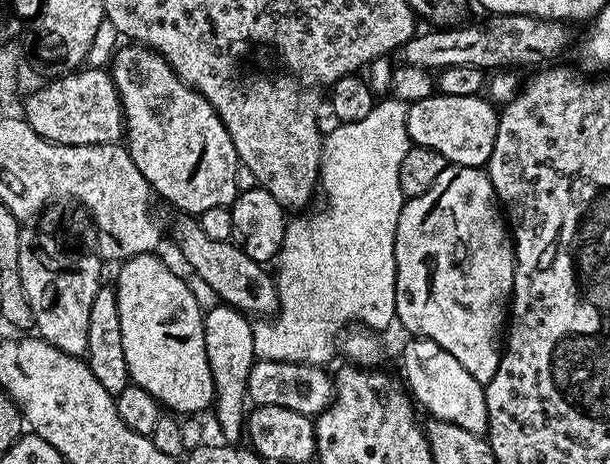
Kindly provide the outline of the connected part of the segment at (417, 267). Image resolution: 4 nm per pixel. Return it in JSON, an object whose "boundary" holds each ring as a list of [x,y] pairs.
{"boundary":[[[446,165],[445,171],[439,176],[439,180],[435,180],[435,184],[431,184],[431,188],[427,188],[427,192],[423,192],[423,196],[415,196],[408,199],[405,205],[401,207],[399,224],[395,228],[395,268],[397,269],[397,279],[395,280],[396,321],[398,323],[402,322],[410,330],[410,335],[419,338],[429,338],[435,344],[439,344],[439,348],[451,352],[451,356],[455,356],[455,360],[459,360],[459,364],[463,364],[463,368],[467,368],[467,372],[471,372],[471,376],[475,376],[477,382],[482,384],[489,382],[491,376],[495,376],[495,372],[499,368],[499,360],[503,353],[503,335],[507,330],[507,315],[511,310],[516,267],[517,251],[513,245],[511,230],[507,225],[506,215],[498,203],[497,193],[493,191],[493,185],[488,173],[479,166]]]}

